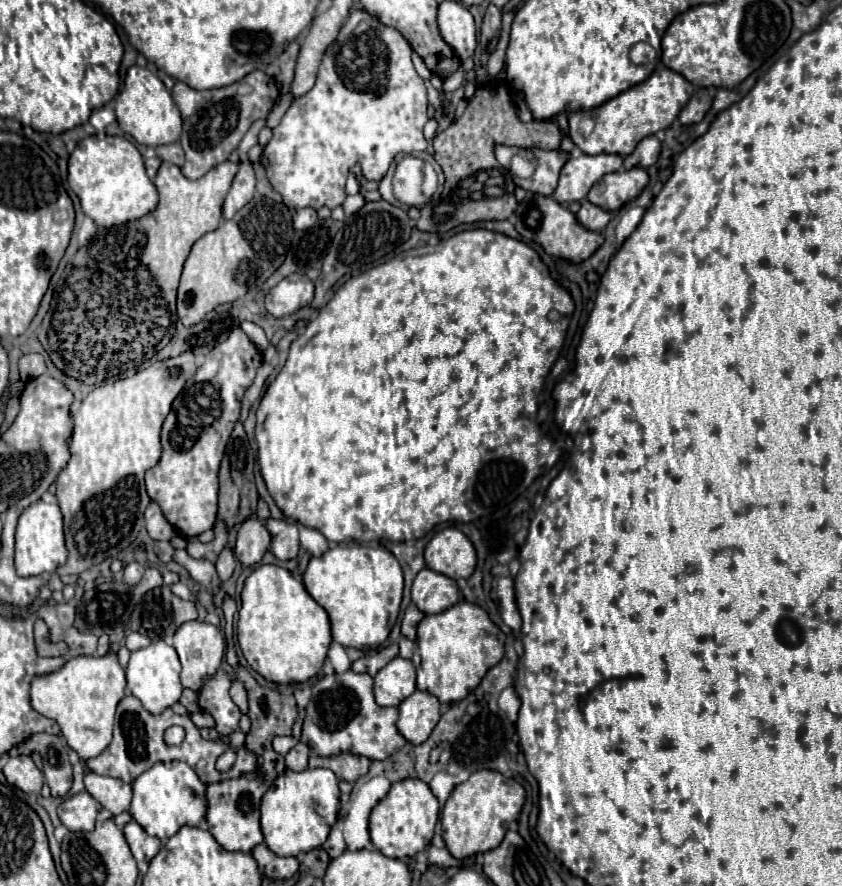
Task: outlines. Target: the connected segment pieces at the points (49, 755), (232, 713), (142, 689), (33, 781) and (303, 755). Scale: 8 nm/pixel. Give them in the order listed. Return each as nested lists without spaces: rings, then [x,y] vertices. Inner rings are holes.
[[[33,734],[21,742],[13,752],[15,754],[33,754],[37,752],[43,760],[46,784],[51,788],[51,796],[65,796],[71,788],[71,762],[67,756],[65,740],[55,734]]]
[[[219,670],[213,680],[205,682],[205,688],[199,692],[199,706],[201,710],[209,712],[215,720],[215,730],[221,736],[229,736],[239,730],[241,712],[229,696],[231,678]]]
[[[161,640],[157,644],[151,644],[131,654],[127,670],[125,670],[127,692],[131,692],[143,704],[147,712],[161,714],[165,708],[171,708],[181,698],[183,686],[179,682],[179,672],[181,672],[181,664],[179,664],[175,648]]]
[[[11,756],[3,766],[7,784],[23,790],[25,794],[39,794],[43,786],[43,774],[33,764],[31,756]]]
[[[299,742],[295,748],[291,748],[285,756],[285,764],[293,772],[301,772],[307,768],[307,758],[309,758],[309,746]]]

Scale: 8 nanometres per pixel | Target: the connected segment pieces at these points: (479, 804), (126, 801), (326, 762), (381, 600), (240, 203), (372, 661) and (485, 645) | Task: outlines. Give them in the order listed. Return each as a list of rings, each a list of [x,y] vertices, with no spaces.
[[[477,770],[471,778],[459,784],[449,796],[441,812],[441,828],[447,850],[453,858],[461,860],[473,854],[481,854],[501,844],[511,822],[519,818],[525,804],[525,788],[513,778],[505,778],[495,770]]]
[[[89,772],[85,776],[85,788],[113,816],[129,810],[131,786],[125,784],[123,780],[109,778],[109,776],[99,776],[99,774]]]
[[[353,754],[335,756],[335,758],[319,758],[319,756],[309,758],[309,768],[329,768],[335,772],[337,780],[345,780],[351,784],[367,774],[369,764],[371,764],[369,758],[353,756]]]
[[[335,546],[323,556],[311,558],[303,574],[303,584],[313,600],[329,614],[333,640],[341,646],[369,652],[385,644],[397,622],[403,596],[403,572],[389,550]]]
[[[241,156],[241,164],[239,170],[233,178],[231,190],[225,196],[223,202],[223,218],[231,220],[235,216],[237,210],[241,210],[255,194],[255,174],[253,174],[253,166],[249,162],[247,156]]]
[[[389,644],[385,646],[383,650],[375,652],[375,654],[369,654],[369,656],[363,656],[359,660],[353,662],[351,670],[353,672],[365,672],[365,674],[371,674],[375,676],[383,666],[387,666],[395,656],[399,654],[399,646],[397,644]]]
[[[457,602],[453,608],[425,616],[417,630],[413,666],[417,670],[417,688],[437,696],[439,702],[461,702],[473,692],[487,670],[503,658],[505,634],[491,622],[489,614],[471,602]]]

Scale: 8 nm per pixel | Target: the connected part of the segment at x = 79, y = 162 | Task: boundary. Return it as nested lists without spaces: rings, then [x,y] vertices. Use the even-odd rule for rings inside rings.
[[[87,136],[69,156],[69,186],[79,196],[83,212],[101,228],[135,222],[157,208],[159,196],[149,180],[141,152],[123,136]]]

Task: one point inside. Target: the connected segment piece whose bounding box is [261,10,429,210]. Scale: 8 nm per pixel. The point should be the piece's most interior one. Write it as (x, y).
(337, 124)

